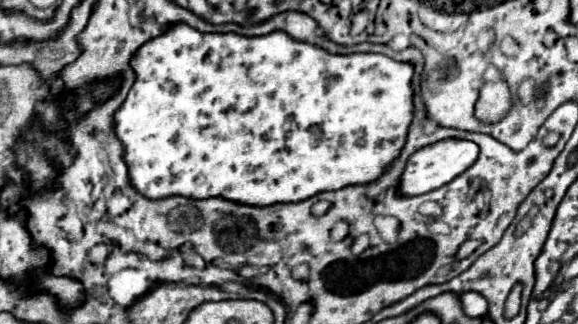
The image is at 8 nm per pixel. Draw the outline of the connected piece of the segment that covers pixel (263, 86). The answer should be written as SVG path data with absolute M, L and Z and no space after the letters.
M188 24L172 26L162 38L154 38L138 50L134 56L134 70L138 74L136 84L128 92L128 98L114 114L114 130L124 144L124 160L128 164L130 180L140 194L148 198L166 196L188 196L188 198L212 198L220 196L232 202L250 206L272 206L276 202L304 202L320 192L340 190L356 184L372 184L392 166L406 146L410 124L414 118L414 66L408 62L398 62L384 54L356 52L356 54L330 54L314 44L298 42L286 32L276 30L264 36L238 36L238 34L204 34Z

